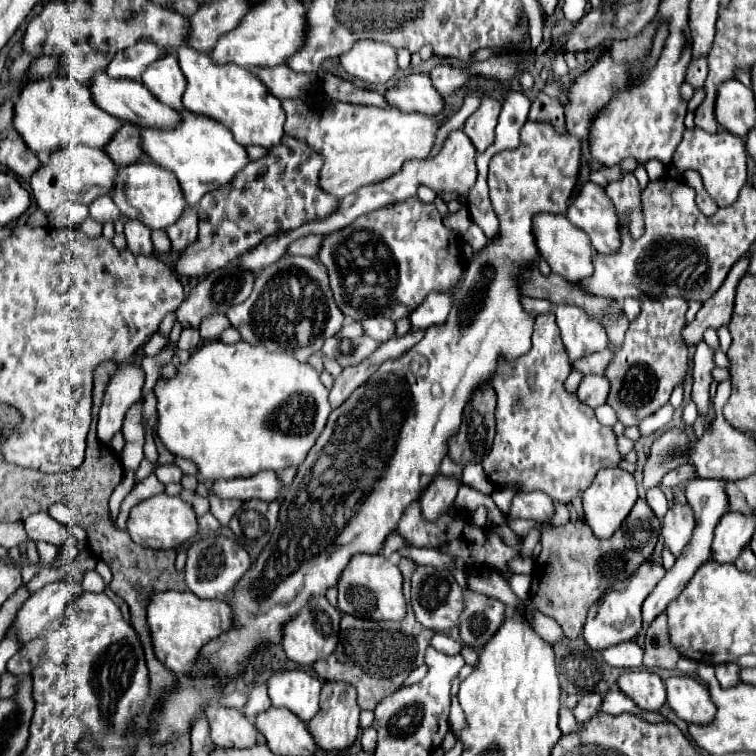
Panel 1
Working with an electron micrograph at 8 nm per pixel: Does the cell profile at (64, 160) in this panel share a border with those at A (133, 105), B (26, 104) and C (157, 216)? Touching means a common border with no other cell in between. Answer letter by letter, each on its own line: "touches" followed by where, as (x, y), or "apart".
A: apart
B: touches (76, 145)
C: touches (115, 182)

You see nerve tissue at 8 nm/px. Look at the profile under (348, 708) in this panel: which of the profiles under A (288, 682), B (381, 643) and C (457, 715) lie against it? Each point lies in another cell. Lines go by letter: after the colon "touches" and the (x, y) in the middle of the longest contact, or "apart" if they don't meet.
A: touches (319, 703)
B: touches (350, 684)
C: apart

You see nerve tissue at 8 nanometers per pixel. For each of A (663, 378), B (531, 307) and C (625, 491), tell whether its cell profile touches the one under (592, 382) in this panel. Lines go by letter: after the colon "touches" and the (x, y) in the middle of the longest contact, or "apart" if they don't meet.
A: touches (608, 389)
B: apart
C: apart

